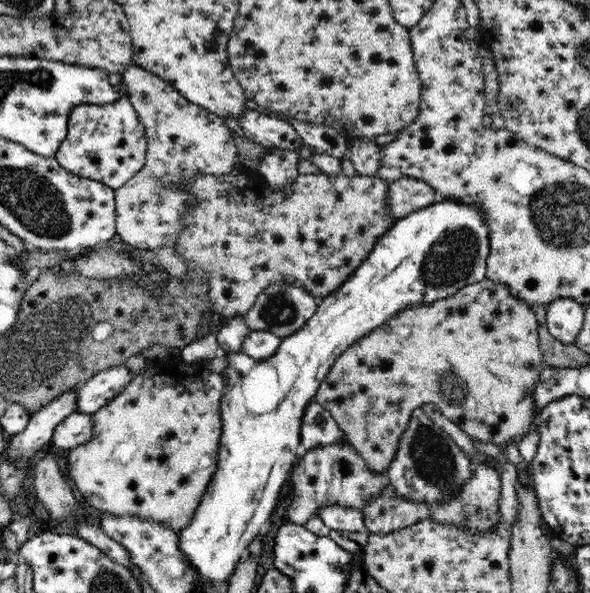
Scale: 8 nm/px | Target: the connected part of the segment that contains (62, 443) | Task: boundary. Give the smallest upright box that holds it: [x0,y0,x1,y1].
[51,413,93,451]

